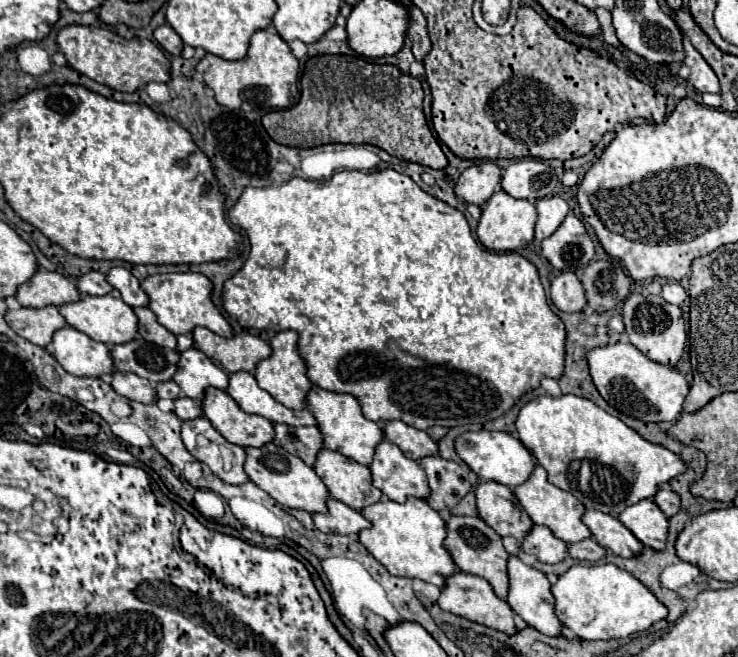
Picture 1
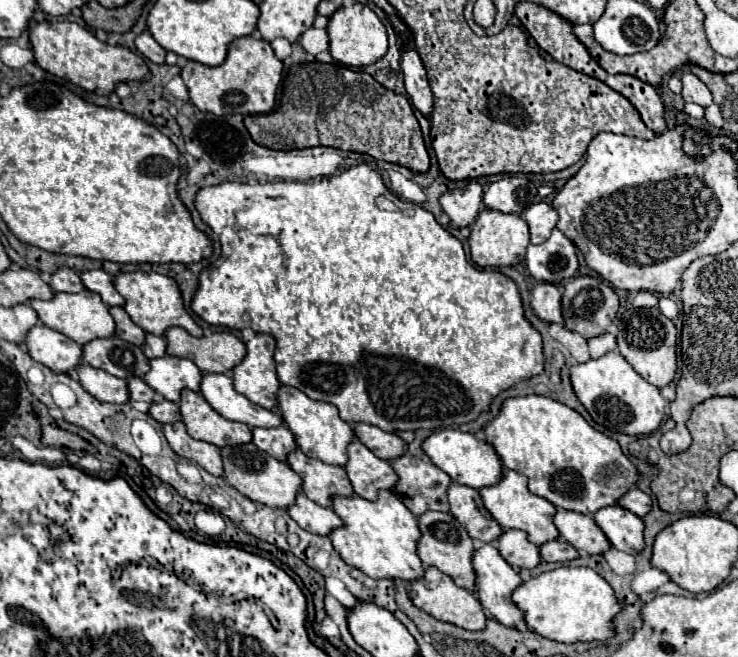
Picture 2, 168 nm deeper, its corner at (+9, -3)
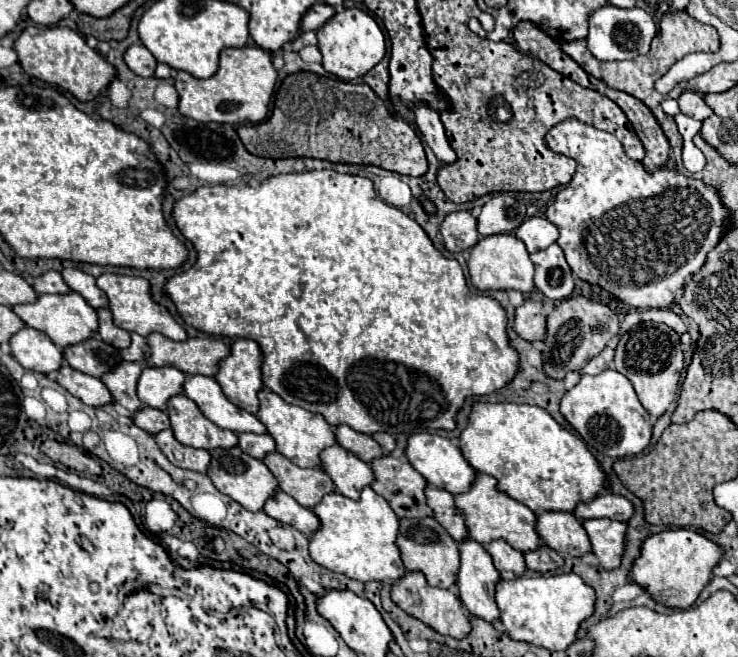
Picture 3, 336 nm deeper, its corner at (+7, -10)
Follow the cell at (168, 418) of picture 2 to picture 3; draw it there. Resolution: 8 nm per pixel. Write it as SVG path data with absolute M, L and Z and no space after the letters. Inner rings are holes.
M141 407L135 415L133 415L133 423L151 433L151 435L157 435L159 431L163 429L169 429L169 417L165 411L159 411L159 409L153 409L153 407Z

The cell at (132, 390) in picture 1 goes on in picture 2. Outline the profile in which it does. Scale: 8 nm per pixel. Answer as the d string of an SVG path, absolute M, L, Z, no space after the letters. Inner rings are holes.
M89 364L77 366L79 382L81 386L95 396L101 402L113 402L113 404L125 404L129 402L127 396L127 380L121 380L117 376L111 376L109 372L91 368Z

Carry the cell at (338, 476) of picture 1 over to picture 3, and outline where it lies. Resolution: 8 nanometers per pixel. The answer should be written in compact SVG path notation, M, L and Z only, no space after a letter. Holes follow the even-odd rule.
M279 453L265 455L263 463L277 479L277 487L303 507L315 507L323 495L333 493L333 481L317 467L301 469Z

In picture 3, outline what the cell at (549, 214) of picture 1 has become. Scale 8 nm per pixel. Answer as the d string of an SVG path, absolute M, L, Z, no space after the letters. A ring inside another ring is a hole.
M531 217L515 231L515 237L525 243L529 253L535 253L555 243L559 239L559 231L545 217Z

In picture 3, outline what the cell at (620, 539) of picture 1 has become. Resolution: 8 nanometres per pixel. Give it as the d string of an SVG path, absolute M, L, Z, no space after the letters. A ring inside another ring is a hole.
M541 511L537 513L537 535L543 543L557 553L569 553L573 557L585 555L591 551L589 537L583 525L571 513L563 511Z

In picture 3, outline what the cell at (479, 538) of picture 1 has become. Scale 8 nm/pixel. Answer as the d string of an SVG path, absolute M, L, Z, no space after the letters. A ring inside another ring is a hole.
M399 519L397 531L397 549L401 551L401 561L407 571L421 571L429 585L451 589L455 585L455 575L459 567L459 543L433 519Z

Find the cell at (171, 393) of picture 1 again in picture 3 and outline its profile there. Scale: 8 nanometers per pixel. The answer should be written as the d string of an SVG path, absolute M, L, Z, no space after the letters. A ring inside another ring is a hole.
M123 359L121 363L117 363L117 367L113 367L113 371L109 371L109 375L101 375L99 379L105 383L107 391L111 393L113 403L119 403L131 413L135 413L141 405L135 393L139 375L141 375L141 365Z

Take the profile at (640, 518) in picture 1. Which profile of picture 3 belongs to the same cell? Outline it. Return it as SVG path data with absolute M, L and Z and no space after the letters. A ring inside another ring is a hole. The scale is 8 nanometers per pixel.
M589 519L581 523L591 541L591 553L597 557L599 567L615 569L625 551L627 525L613 519Z

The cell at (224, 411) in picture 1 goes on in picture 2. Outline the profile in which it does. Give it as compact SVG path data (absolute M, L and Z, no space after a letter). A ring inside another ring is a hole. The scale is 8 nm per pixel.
M193 390L181 392L179 408L181 408L183 422L187 426L187 432L195 440L203 440L221 448L251 442L251 428L247 424L233 422L233 420L219 416L207 404L207 400Z

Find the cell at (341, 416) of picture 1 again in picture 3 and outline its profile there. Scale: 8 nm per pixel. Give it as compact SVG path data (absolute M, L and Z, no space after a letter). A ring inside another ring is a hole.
M259 391L259 411L255 417L265 425L267 435L275 441L275 451L291 459L297 467L317 467L321 465L319 453L331 445L335 445L335 431L333 427L321 417L311 411L305 411L301 407L285 403L277 393L273 391Z

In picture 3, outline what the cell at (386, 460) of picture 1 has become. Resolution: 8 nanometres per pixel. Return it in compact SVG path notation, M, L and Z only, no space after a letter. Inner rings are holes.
M339 445L321 451L321 471L331 477L335 491L349 499L359 499L361 489L375 481L371 467Z

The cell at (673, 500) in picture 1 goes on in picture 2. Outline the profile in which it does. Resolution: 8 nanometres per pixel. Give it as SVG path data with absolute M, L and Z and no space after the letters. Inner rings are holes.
M631 488L617 504L623 506L623 508L627 508L627 510L631 510L633 514L637 514L641 518L647 516L647 512L651 512L651 508L653 508L651 496L645 494L645 492L641 492L639 488Z

